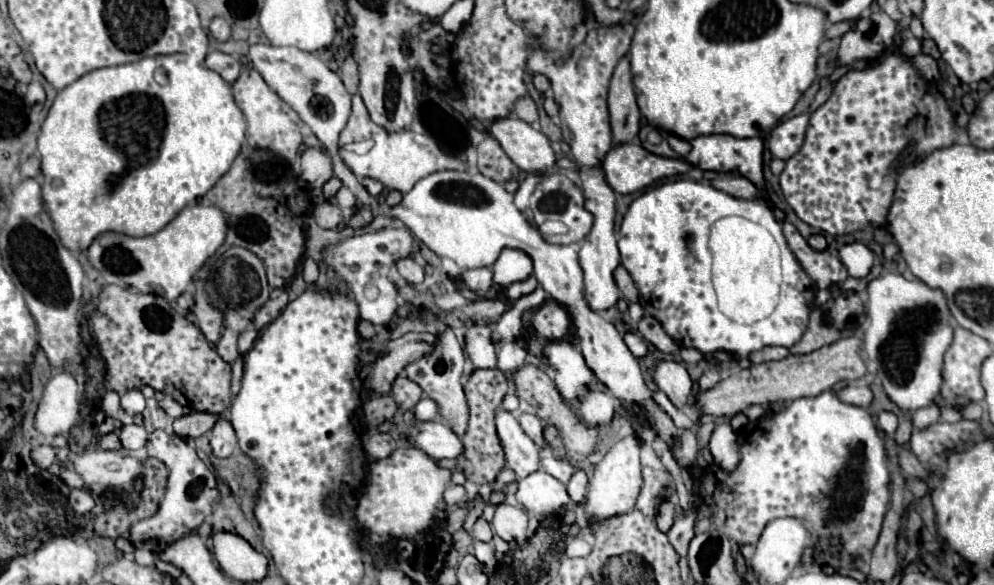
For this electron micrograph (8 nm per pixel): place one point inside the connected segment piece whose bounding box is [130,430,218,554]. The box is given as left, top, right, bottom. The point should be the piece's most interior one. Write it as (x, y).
(191, 489)

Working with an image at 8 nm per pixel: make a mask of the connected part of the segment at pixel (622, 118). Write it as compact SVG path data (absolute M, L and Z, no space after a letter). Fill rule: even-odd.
M624 56L612 76L610 90L608 90L608 110L612 120L612 136L614 142L620 140L634 140L640 130L640 110L636 104L636 92L632 84L630 72L630 58Z

